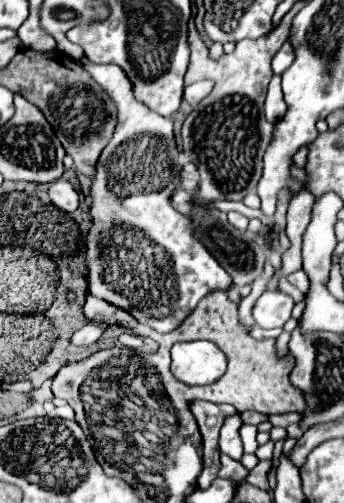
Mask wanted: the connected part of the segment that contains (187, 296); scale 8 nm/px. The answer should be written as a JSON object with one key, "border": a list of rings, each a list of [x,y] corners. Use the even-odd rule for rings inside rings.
{"border":[[[82,57],[80,67],[108,91],[118,109],[114,135],[94,165],[90,187],[92,227],[86,235],[84,261],[88,293],[124,309],[138,323],[168,333],[208,293],[228,291],[232,277],[194,239],[188,217],[170,207],[170,195],[180,181],[172,119],[164,119],[140,105],[132,97],[132,83],[118,65],[96,64]]]}

